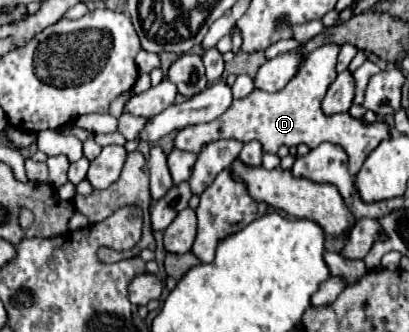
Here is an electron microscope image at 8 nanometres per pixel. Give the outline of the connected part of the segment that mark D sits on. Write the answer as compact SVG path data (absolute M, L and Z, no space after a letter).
M329 43L313 53L307 55L307 59L301 61L297 69L297 77L293 77L285 89L277 93L267 93L255 89L245 99L233 99L231 107L219 115L217 119L209 123L189 125L181 129L175 137L175 147L191 153L199 153L207 143L219 141L219 139L235 139L241 143L247 141L259 141L263 145L263 153L277 153L281 145L293 147L299 143L305 143L309 147L317 147L321 141L329 141L333 145L341 145L349 155L349 173L355 177L361 165L365 163L367 155L383 141L391 137L389 125L385 121L373 121L363 123L363 119L355 119L349 113L339 115L327 115L321 109L321 99L325 97L327 87L335 81L335 63L337 63L339 45Z

